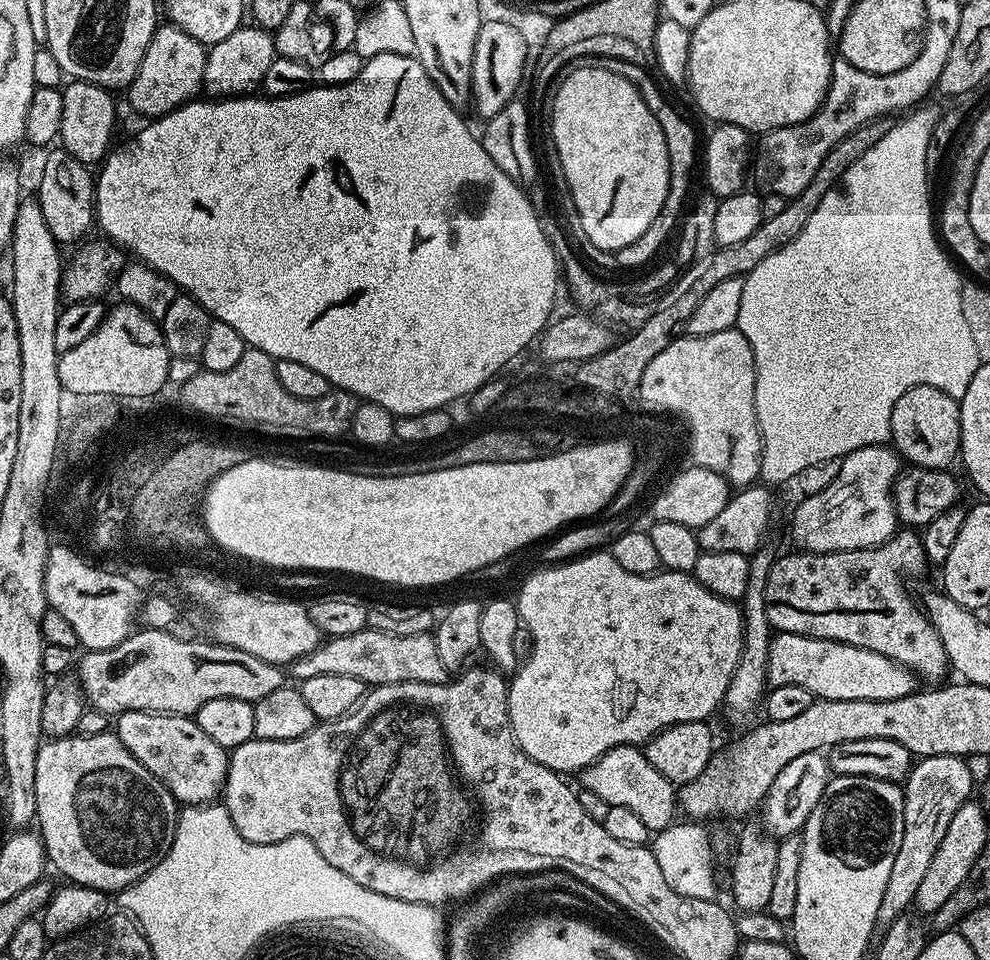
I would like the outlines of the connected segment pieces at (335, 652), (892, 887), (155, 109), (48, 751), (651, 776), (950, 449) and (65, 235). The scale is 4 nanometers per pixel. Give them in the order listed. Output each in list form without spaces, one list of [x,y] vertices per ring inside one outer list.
[[[365,630],[349,636],[325,639],[310,654],[298,658],[290,666],[290,676],[299,682],[318,678],[318,674],[350,674],[366,686],[394,682],[426,682],[442,684],[449,679],[450,669],[438,658],[436,637],[432,632],[395,636],[375,630]]]
[[[925,756],[912,765],[907,780],[903,781],[904,790],[904,829],[902,846],[898,846],[898,855],[894,858],[894,867],[886,882],[886,891],[882,893],[882,902],[876,915],[877,929],[889,928],[899,916],[905,915],[915,905],[918,885],[946,830],[964,804],[973,799],[972,768],[962,756]]]
[[[171,22],[161,23],[150,38],[150,46],[142,58],[142,66],[138,66],[138,74],[126,89],[133,110],[143,118],[155,118],[170,114],[197,99],[204,87],[207,57],[205,45],[200,44],[198,38],[192,38],[186,30]]]
[[[111,731],[93,736],[73,734],[45,739],[40,745],[38,762],[34,766],[34,794],[36,795],[35,823],[40,824],[38,834],[44,842],[44,851],[51,867],[53,864],[58,871],[65,872],[72,879],[69,881],[73,885],[83,886],[85,889],[95,890],[97,893],[100,891],[119,894],[126,886],[141,880],[147,872],[154,870],[156,863],[168,853],[176,837],[178,802],[170,794],[170,790],[166,790],[162,781],[154,778],[154,774],[150,774],[150,770],[146,770],[146,766],[142,766],[142,762],[138,762],[138,758],[134,758],[134,754],[130,754],[130,750],[126,750],[126,746],[122,746],[120,739]]]
[[[637,745],[614,746],[602,754],[584,771],[579,773],[578,782],[580,788],[590,790],[598,794],[608,803],[609,808],[614,806],[626,806],[626,810],[634,810],[642,822],[646,822],[649,833],[655,834],[668,828],[678,816],[678,792],[677,789],[664,777],[650,766],[650,762],[644,757],[643,751]]]
[[[923,384],[906,390],[906,394],[902,394],[902,398],[898,398],[898,402],[894,406],[890,418],[890,430],[892,431],[891,443],[909,465],[918,468],[947,469],[949,467],[948,463],[952,459],[955,461],[960,455],[959,403],[954,398],[950,398],[950,394],[946,394],[934,386]]]
[[[57,150],[44,160],[44,169],[40,172],[40,196],[38,203],[42,210],[42,218],[46,218],[46,226],[50,226],[50,234],[54,234],[57,244],[67,246],[75,240],[83,241],[91,228],[94,228],[94,205],[96,189],[94,176],[89,165],[69,152]]]

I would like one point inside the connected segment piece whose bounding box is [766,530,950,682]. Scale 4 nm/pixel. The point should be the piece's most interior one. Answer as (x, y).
(859, 597)

